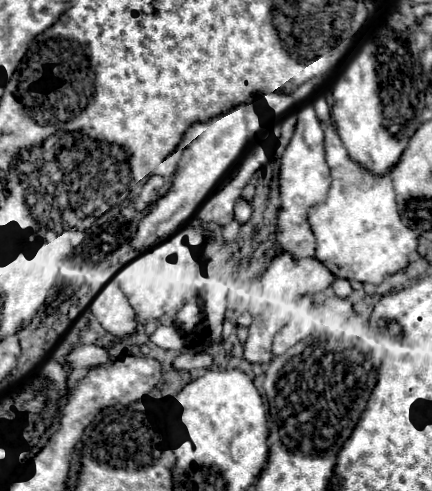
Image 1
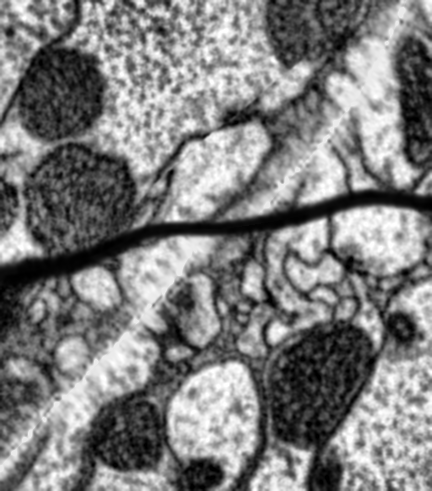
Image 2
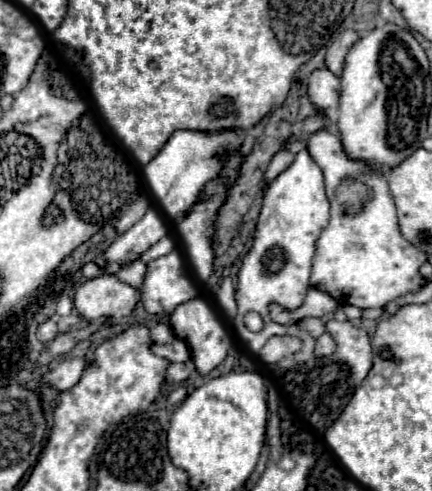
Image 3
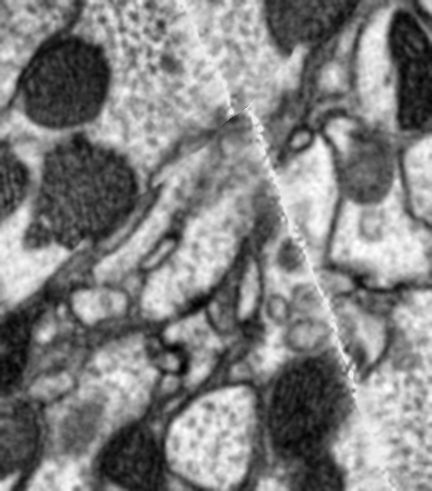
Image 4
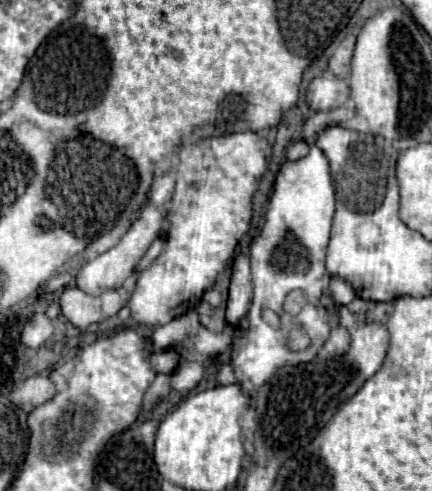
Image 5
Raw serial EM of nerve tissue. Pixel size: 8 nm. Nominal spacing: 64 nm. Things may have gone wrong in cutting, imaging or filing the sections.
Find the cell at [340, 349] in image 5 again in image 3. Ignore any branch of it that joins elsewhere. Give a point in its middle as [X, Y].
[326, 346]

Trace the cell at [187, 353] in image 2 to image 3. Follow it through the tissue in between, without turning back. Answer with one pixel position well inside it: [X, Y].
[178, 373]

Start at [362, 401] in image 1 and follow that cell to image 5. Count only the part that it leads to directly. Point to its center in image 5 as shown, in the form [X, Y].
[289, 416]

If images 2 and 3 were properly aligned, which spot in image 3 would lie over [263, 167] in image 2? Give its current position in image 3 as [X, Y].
[240, 160]

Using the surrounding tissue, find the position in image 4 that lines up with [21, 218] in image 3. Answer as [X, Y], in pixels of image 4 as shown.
[4, 239]

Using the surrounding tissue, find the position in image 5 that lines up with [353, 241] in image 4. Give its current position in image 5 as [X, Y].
[349, 252]

